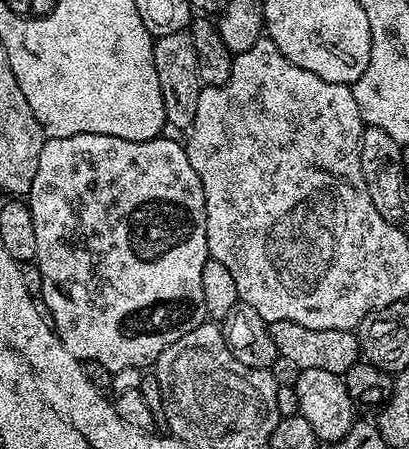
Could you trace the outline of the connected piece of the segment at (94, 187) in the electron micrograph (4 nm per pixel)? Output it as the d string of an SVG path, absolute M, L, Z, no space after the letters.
M74 134L66 138L53 136L45 139L42 154L38 154L38 174L34 174L34 182L26 194L26 203L34 218L34 239L38 242L35 262L42 272L42 304L54 331L74 358L81 362L102 362L102 366L112 373L127 368L144 370L147 364L148 367L155 365L166 346L178 342L182 334L190 334L190 330L202 326L209 319L206 298L202 298L202 266L206 266L210 258L206 242L204 187L194 166L190 166L187 147L181 141L179 144L176 140L164 139L127 140L106 134Z

